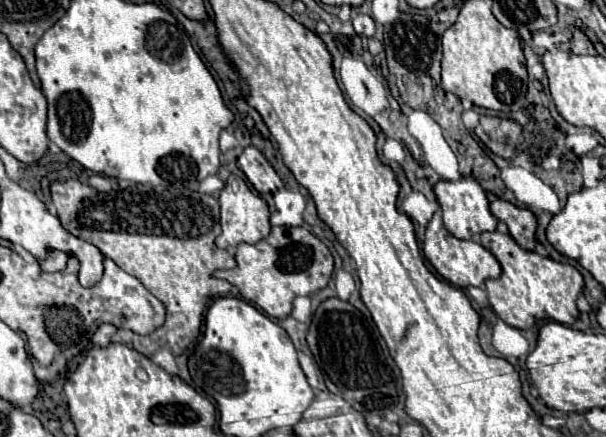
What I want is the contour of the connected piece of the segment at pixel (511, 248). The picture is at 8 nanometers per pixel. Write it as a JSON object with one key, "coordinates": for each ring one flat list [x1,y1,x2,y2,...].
{"coordinates":[[494,230,482,232,480,244,490,250,502,266,502,274,496,280,486,280,488,302,494,312,512,328,528,330,540,320,556,320,560,324,574,324,578,318,576,298,584,288,582,274,570,266,544,258,532,250,520,248,508,232]]}

